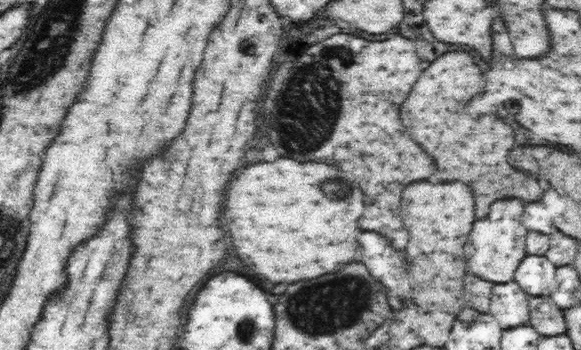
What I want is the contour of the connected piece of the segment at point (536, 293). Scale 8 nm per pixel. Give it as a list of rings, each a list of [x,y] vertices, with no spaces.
[[[526,255],[515,271],[514,281],[529,296],[540,297],[550,293],[553,278],[556,278],[556,266],[546,256]]]

